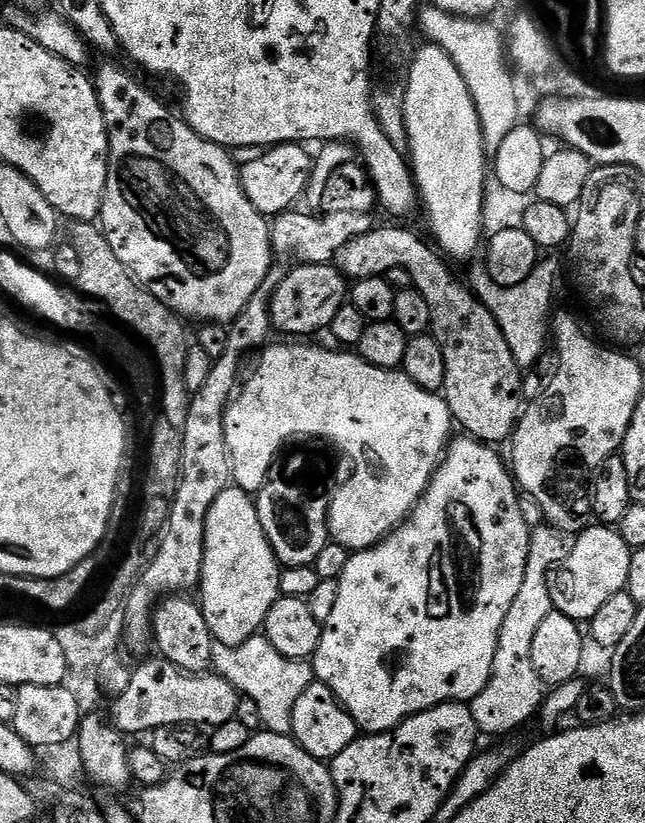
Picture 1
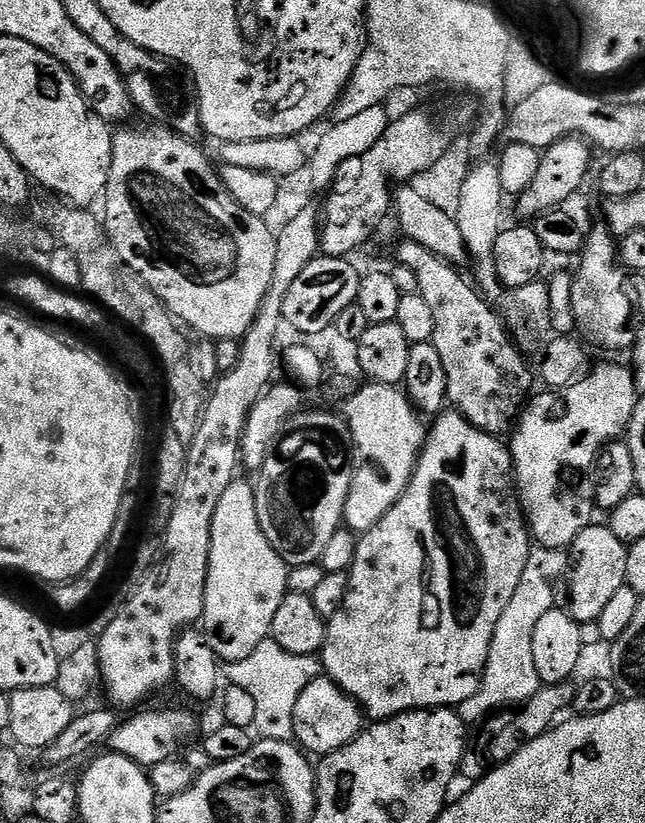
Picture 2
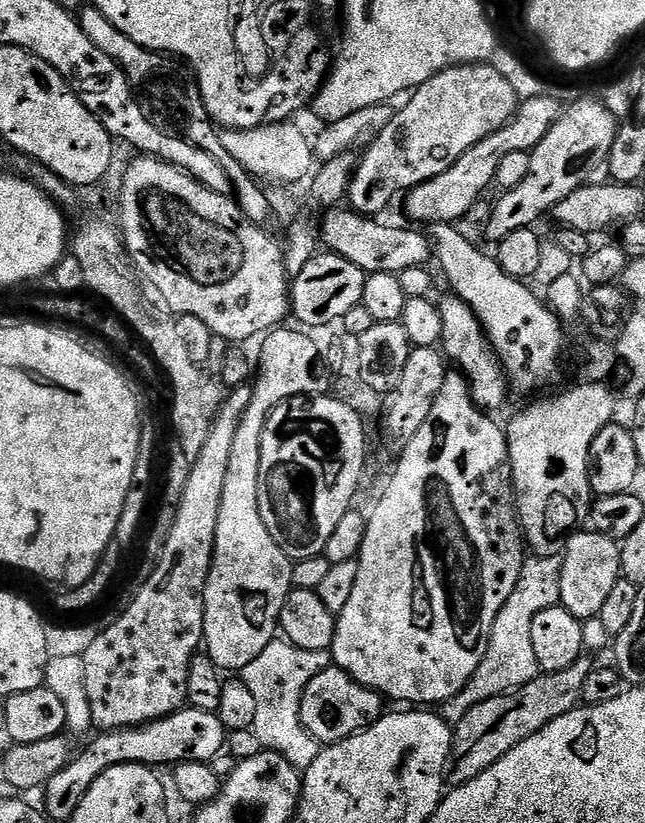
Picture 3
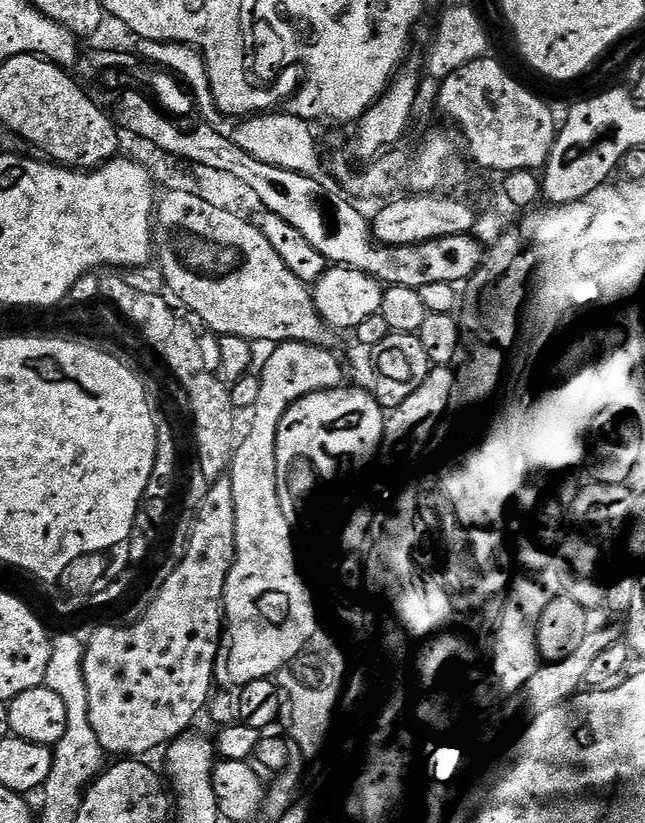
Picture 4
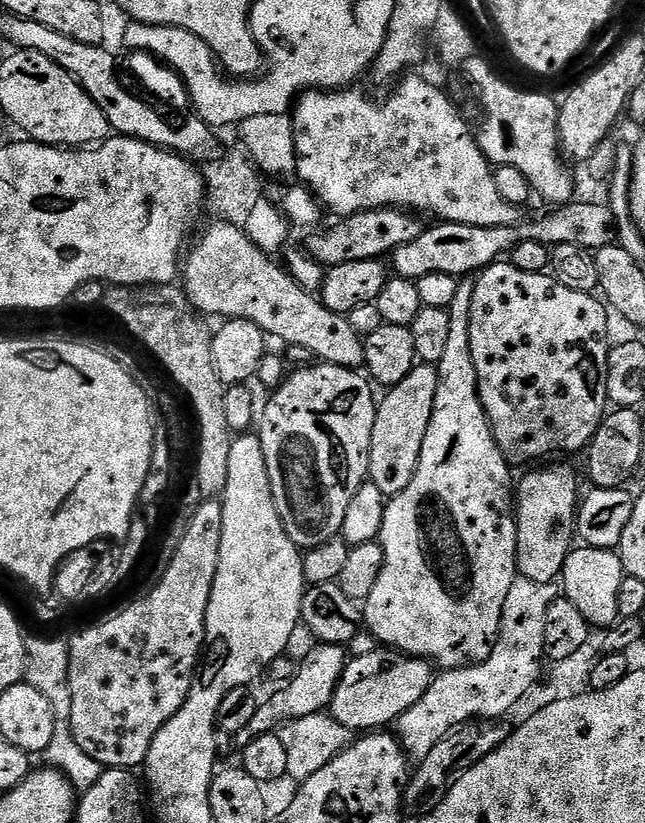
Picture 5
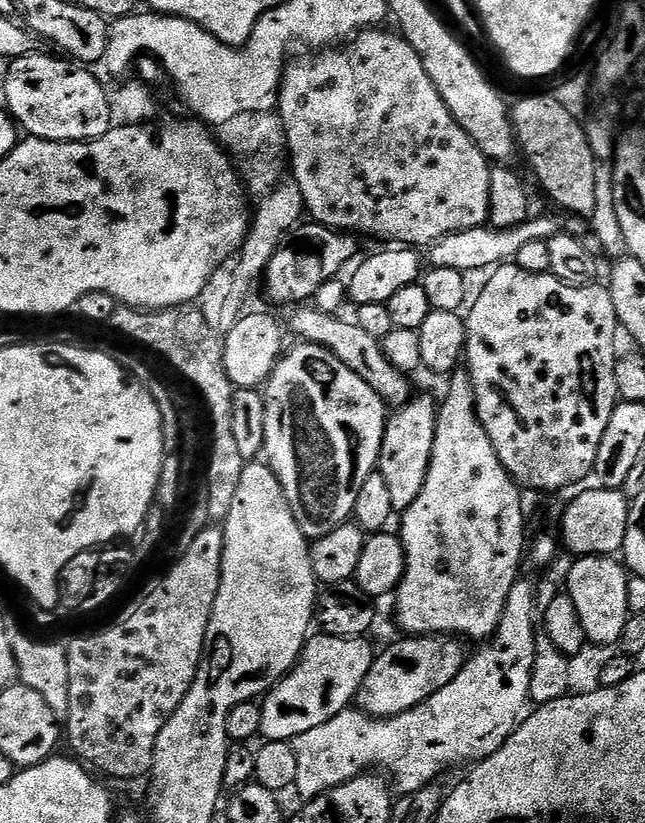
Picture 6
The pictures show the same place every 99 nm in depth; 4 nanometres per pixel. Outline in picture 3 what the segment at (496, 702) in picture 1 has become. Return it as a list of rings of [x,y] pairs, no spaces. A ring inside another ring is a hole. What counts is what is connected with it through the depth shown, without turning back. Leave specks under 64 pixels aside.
[[[533,555],[525,559],[522,574],[518,574],[518,586],[514,594],[510,594],[510,598],[506,598],[506,606],[498,610],[492,637],[478,670],[474,670],[468,687],[463,688],[459,694],[442,706],[442,715],[449,724],[454,726],[470,709],[478,706],[478,702],[517,691],[523,684],[529,684],[538,675],[540,667],[538,658],[534,656],[532,639],[534,618],[538,618],[542,610],[555,608],[560,604],[563,565],[560,556]]]

